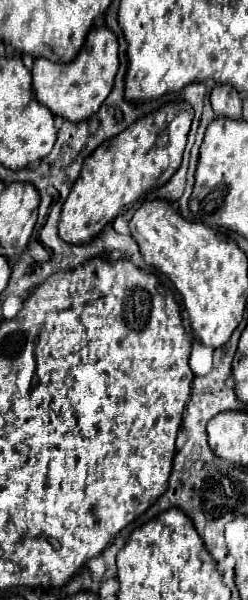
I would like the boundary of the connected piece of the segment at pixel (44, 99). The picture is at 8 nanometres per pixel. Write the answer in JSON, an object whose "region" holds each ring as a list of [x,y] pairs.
{"region":[[[106,25],[94,27],[88,33],[84,47],[80,49],[74,61],[58,65],[54,61],[38,57],[32,69],[32,89],[36,93],[36,99],[42,105],[46,105],[54,115],[60,115],[62,119],[68,121],[84,121],[90,115],[94,115],[104,103],[104,99],[110,95],[118,67],[120,61],[116,35]]]}

